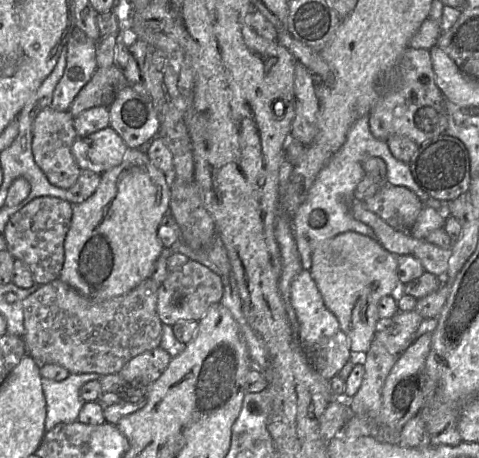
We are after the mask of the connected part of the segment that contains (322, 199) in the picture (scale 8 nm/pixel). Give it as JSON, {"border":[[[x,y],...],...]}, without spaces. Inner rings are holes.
{"border":[[[364,115],[351,126],[347,139],[342,148],[329,160],[317,175],[313,185],[310,187],[305,200],[294,212],[292,217],[292,230],[297,245],[298,253],[303,269],[310,270],[312,266],[312,252],[318,243],[330,240],[339,234],[354,231],[371,238],[375,238],[372,228],[356,220],[349,207],[348,200],[365,177],[366,172],[363,162],[369,157],[378,157],[386,165],[386,183],[393,186],[402,186],[414,192],[422,201],[424,206],[445,210],[443,202],[430,197],[414,180],[410,164],[396,159],[391,153],[386,141],[374,137],[370,130],[370,117]],[[314,210],[322,210],[326,215],[326,222],[322,227],[314,228],[310,225],[310,215]]]}

